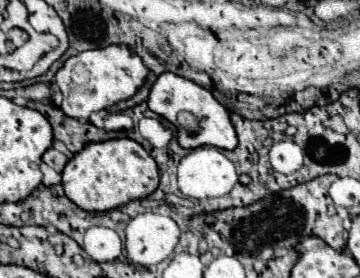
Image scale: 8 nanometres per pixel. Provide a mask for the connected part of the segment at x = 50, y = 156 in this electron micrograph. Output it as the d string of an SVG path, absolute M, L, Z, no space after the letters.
M48 148L48 150L44 152L42 160L44 160L48 166L52 166L54 170L58 170L58 172L62 172L62 168L64 168L66 162L68 162L68 158L66 158L62 152L54 150L54 148Z

